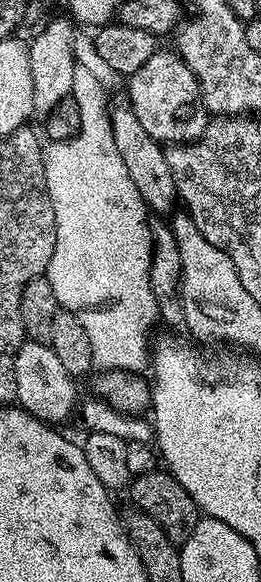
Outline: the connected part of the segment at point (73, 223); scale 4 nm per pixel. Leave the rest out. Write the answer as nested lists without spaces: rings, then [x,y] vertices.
[[[77,66],[73,72],[71,97],[79,109],[80,130],[71,139],[50,141],[42,149],[43,180],[47,183],[57,228],[57,244],[45,276],[60,307],[81,320],[81,328],[85,328],[85,336],[89,336],[94,365],[103,370],[139,372],[144,369],[149,354],[147,333],[159,318],[158,301],[150,290],[151,223],[149,209],[117,149],[106,94],[106,87],[90,71]]]

